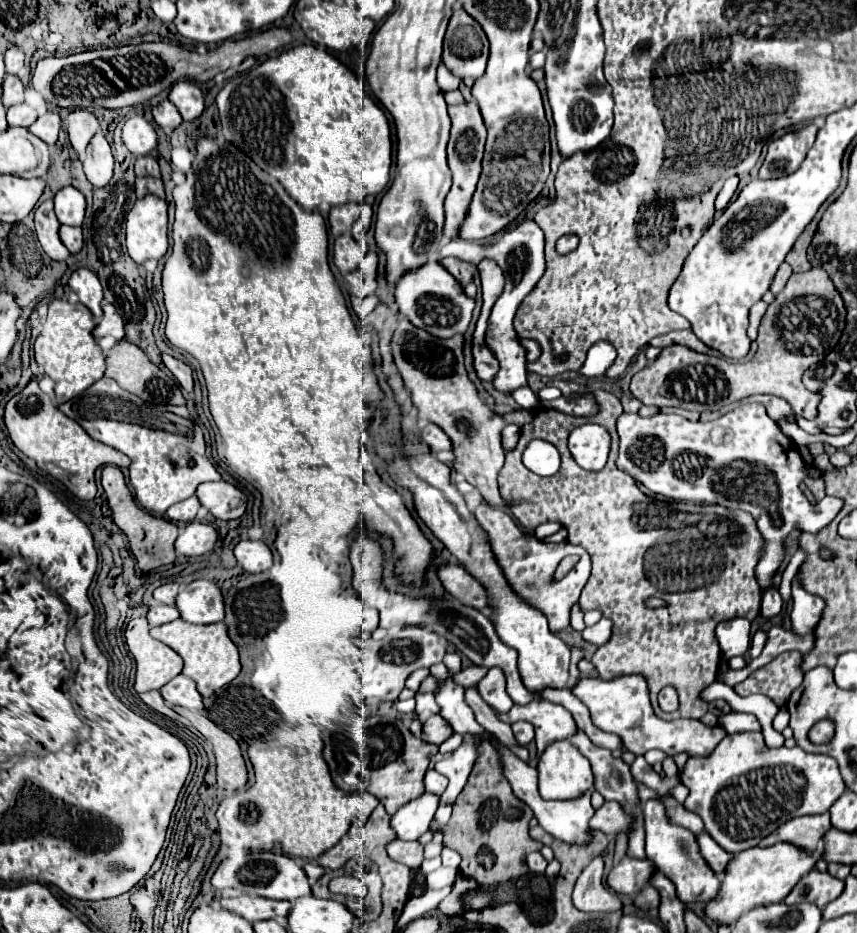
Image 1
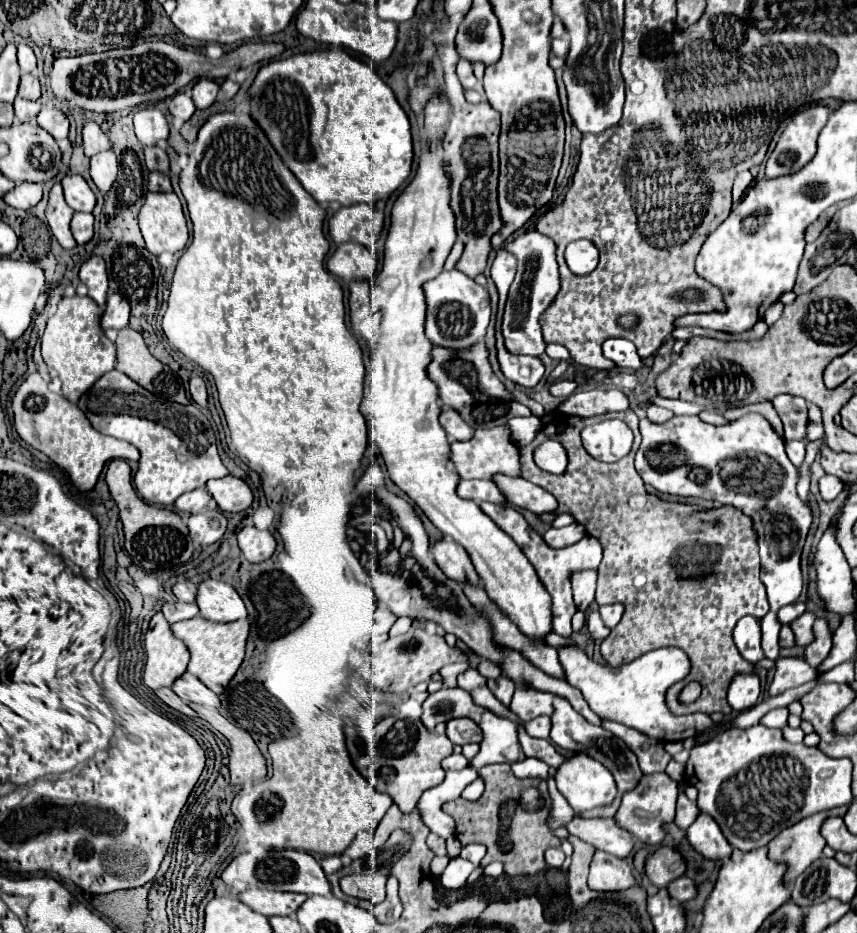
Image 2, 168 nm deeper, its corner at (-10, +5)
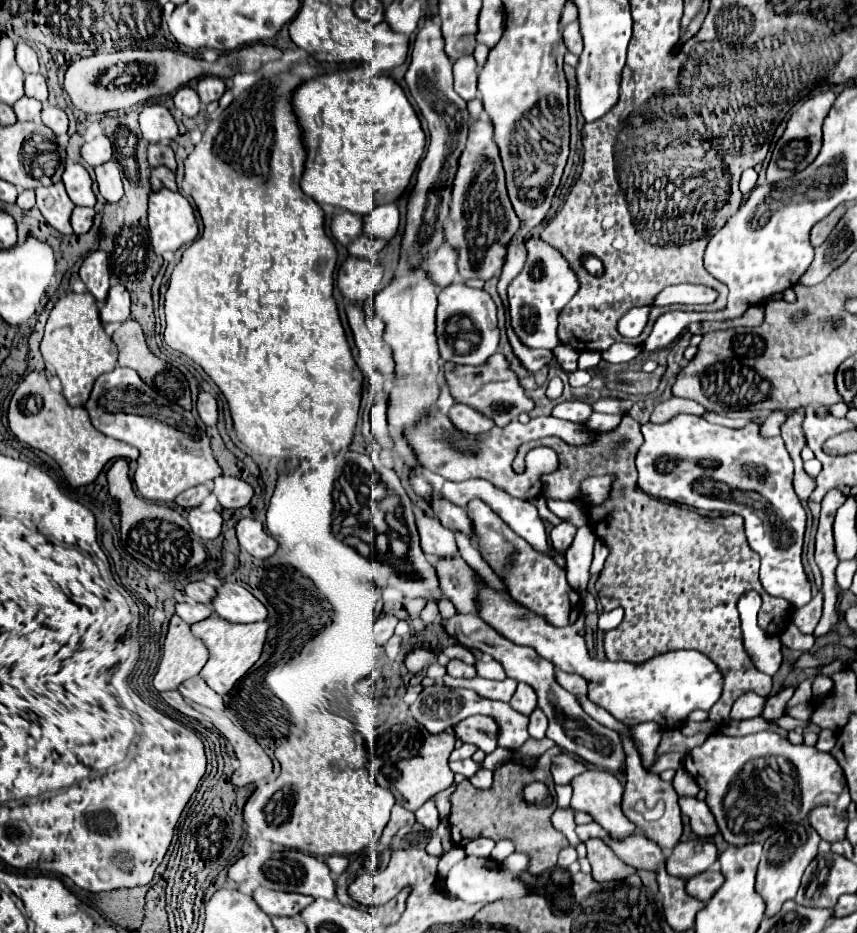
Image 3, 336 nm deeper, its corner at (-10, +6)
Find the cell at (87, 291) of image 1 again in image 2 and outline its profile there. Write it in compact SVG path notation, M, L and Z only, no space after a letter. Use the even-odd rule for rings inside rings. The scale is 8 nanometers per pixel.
M100 256L88 258L80 268L80 280L88 286L88 296L100 306L106 306L106 292L108 292L108 272L106 264Z

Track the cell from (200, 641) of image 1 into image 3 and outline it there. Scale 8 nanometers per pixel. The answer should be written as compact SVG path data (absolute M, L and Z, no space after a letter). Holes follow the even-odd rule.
M212 615L212 617L192 625L192 633L198 639L202 639L210 651L210 659L200 675L216 693L220 693L220 695L230 693L234 689L234 685L254 667L254 663L262 655L268 627L270 625L266 621L250 623L250 625L234 625L226 619L220 619L218 615Z

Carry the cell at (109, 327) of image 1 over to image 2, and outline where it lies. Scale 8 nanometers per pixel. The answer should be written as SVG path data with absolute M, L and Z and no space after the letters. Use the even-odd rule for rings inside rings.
M112 294L108 298L108 306L106 306L106 312L102 316L102 328L104 330L108 330L108 328L122 330L128 326L128 316L130 316L128 302L120 294Z

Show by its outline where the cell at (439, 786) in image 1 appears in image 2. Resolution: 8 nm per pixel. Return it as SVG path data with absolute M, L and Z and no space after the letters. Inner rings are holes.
M450 754L448 758L442 760L444 770L464 770L468 766L468 760L462 754Z

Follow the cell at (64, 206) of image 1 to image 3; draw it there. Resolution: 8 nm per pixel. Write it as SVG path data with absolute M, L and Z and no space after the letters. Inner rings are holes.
M68 163L62 181L66 185L68 197L76 205L80 205L80 207L94 207L96 197L92 193L92 179L90 179L88 171L80 163Z

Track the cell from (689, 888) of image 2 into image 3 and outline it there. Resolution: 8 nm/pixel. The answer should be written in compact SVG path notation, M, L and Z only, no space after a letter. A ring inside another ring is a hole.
M719 858L704 873L690 877L686 881L686 891L700 899L700 901L710 901L714 891L718 891L724 883L724 875L721 873Z

